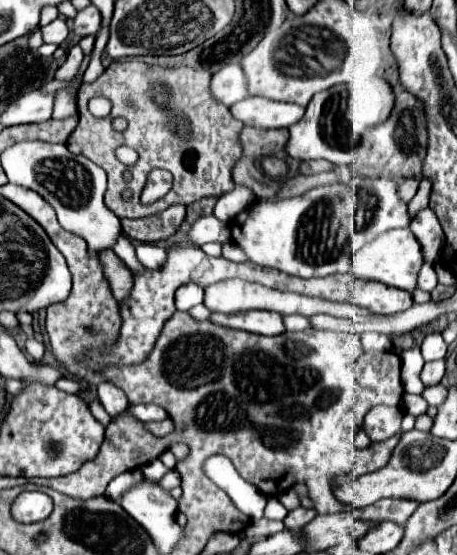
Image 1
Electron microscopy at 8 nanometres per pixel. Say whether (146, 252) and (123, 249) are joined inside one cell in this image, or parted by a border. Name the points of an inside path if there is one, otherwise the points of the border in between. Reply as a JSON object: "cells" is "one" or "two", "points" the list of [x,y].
{"cells":"two","points":[[134,247],[137,259],[141,262],[141,265],[143,265],[143,267],[146,267],[146,269]]}

